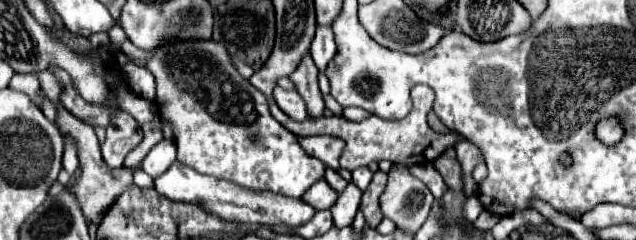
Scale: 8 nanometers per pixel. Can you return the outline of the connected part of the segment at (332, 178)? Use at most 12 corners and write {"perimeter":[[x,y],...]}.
{"perimeter":[[327,168],[325,180],[335,192],[343,192],[347,180],[335,170]]}

